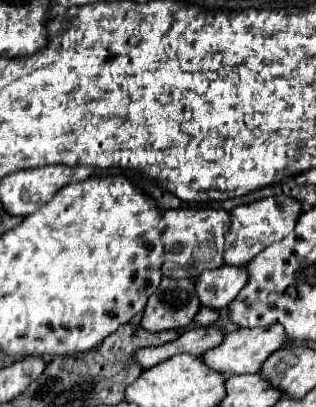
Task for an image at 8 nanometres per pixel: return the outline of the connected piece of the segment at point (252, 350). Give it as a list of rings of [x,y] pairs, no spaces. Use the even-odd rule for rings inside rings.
[[[275,324],[271,328],[241,328],[241,330],[225,334],[223,344],[205,352],[201,358],[205,360],[205,364],[211,364],[213,370],[223,372],[227,376],[231,376],[231,374],[253,374],[253,372],[259,372],[263,362],[285,344],[285,338],[287,338],[287,334],[283,332],[281,324]]]

